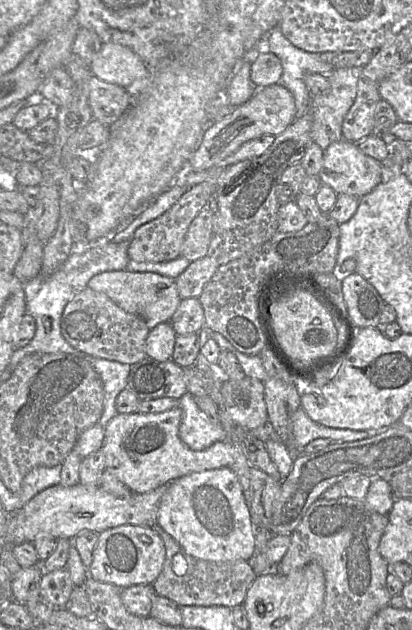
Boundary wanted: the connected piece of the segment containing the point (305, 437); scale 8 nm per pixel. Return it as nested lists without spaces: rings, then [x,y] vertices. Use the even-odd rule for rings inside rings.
[[[301,407],[290,415],[289,421],[292,434],[292,444],[288,445],[290,451],[291,449],[302,450],[306,443],[316,438],[330,439],[332,442],[347,443],[366,439],[386,430],[371,429],[366,431],[353,431],[325,427],[312,421]]]

